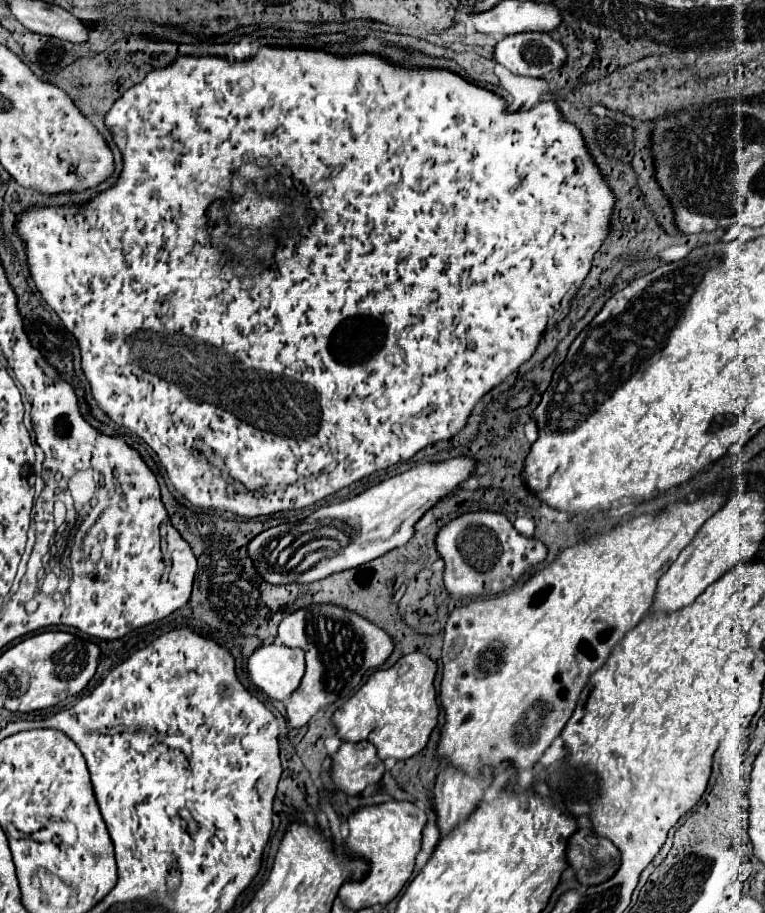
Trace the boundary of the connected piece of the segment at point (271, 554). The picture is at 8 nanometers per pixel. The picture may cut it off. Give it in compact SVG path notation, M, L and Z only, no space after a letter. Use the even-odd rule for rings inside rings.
M469 457L417 465L381 481L353 499L321 507L301 523L285 523L259 533L247 543L247 555L253 559L259 575L273 585L313 583L333 573L365 565L405 545L413 537L413 527L423 513L441 497L449 495L471 471L475 471L475 461ZM339 535L343 535L343 539L337 539Z

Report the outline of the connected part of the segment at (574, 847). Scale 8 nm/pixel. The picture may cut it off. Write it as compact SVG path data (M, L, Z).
M579 827L567 843L567 863L575 869L579 883L593 885L617 871L617 847L591 829Z

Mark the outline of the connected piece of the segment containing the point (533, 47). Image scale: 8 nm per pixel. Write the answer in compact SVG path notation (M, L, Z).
M515 33L497 41L493 49L493 57L497 63L507 67L515 75L543 77L553 67L559 67L565 63L565 49L561 49L561 43L553 39L549 33Z

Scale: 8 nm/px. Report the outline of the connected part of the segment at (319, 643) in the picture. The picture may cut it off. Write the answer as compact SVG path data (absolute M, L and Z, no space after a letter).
M309 605L309 609L301 609L297 613L291 613L289 617L285 617L279 623L279 639L283 641L285 647L299 647L305 651L305 675L301 679L301 685L291 693L291 697L285 701L285 711L287 711L287 723L289 727L303 727L313 715L317 715L321 709L325 709L327 705L335 703L337 699L345 699L349 697L361 683L361 679L377 669L393 651L391 645L391 637L379 629L377 625L373 625L371 621L345 611L341 607L335 605Z

